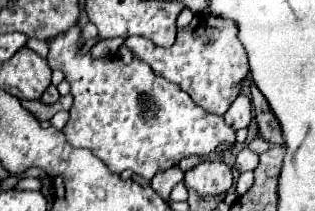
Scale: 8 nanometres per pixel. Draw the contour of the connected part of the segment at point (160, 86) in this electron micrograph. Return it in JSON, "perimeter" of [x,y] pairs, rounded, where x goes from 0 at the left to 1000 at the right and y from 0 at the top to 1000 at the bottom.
{"perimeter":[[[232,118],[219,147],[156,185],[156,261],[149,261],[156,318],[194,327],[206,346],[206,374],[225,403],[225,450],[238,469],[219,526],[225,555],[200,611],[213,668],[232,697],[283,706],[365,820],[416,801],[422,820],[460,848],[486,848],[492,820],[562,782],[581,744],[663,735],[695,687],[746,678],[746,611],[727,602],[708,555],[644,526],[632,498],[613,488],[613,469],[568,403],[549,403],[530,374],[492,355],[460,289],[422,270],[422,289],[397,308],[371,261],[302,280],[289,251],[257,251],[257,204],[251,204],[257,175],[238,166],[257,166],[251,118]]]}

